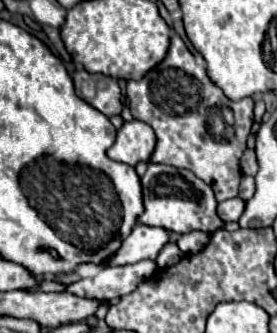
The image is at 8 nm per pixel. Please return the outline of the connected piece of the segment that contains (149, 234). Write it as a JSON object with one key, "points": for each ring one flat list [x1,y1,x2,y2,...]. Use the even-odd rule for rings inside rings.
{"points":[[138,223,134,231,122,241,118,255,110,259,110,263,126,265,142,259,156,259,168,241,170,241,170,233,164,227,148,227]]}

